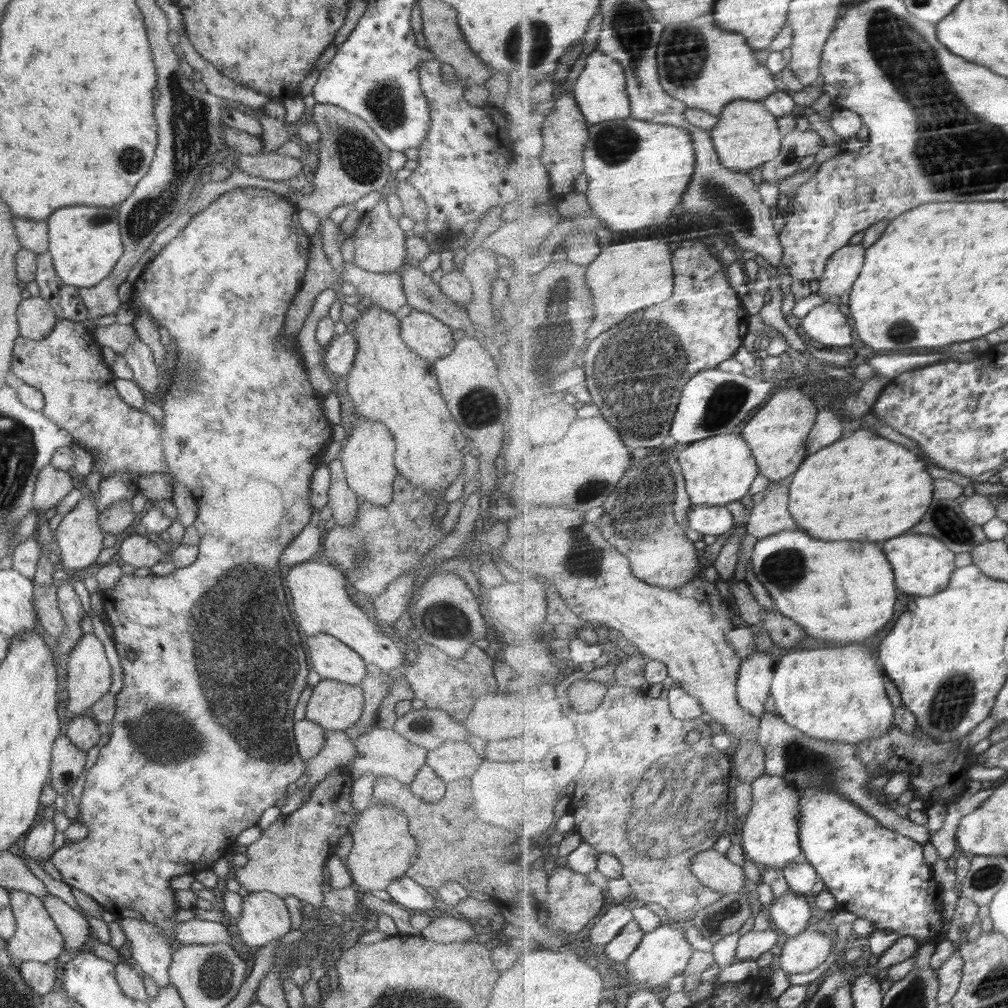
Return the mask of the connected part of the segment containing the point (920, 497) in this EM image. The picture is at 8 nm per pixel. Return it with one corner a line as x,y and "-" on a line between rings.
863,427
814,454
794,474
791,512
800,526
824,540
890,540
908,534
936,500
934,476
916,452

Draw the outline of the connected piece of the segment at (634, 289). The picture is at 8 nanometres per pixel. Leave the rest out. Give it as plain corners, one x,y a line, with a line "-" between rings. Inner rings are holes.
634,238
634,242
613,242
603,249
602,254
589,265
587,283
598,300
598,316
590,328
590,340
594,341
612,326
624,322
654,304
666,302
674,296
677,286
675,266
672,264
672,246
658,238
-
610,250
610,254
606,252

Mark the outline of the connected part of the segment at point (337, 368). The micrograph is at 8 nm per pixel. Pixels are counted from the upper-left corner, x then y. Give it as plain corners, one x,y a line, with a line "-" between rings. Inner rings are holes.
346,331
335,336
323,354
326,372
330,372
336,380
344,378
353,367
356,352
358,352
358,341
352,333

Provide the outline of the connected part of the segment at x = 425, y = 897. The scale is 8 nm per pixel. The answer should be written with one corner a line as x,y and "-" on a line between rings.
408,875
392,881
386,891
394,899
394,902
404,908
406,906
406,908
422,912
428,910
428,908
435,908
434,904
436,904
437,899
435,892
420,886

